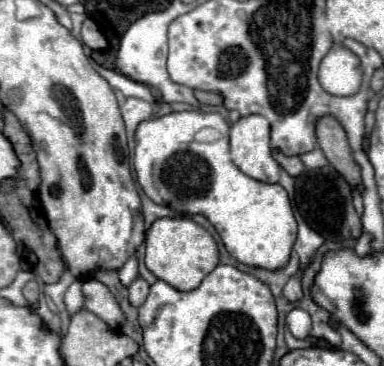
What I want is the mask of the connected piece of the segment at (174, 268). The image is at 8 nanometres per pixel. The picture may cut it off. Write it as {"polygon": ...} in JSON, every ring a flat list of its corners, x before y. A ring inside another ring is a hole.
{"polygon":[[184,217,156,219,146,231,146,267,178,291,196,289,202,279,218,265,218,245,214,237,196,221]]}

